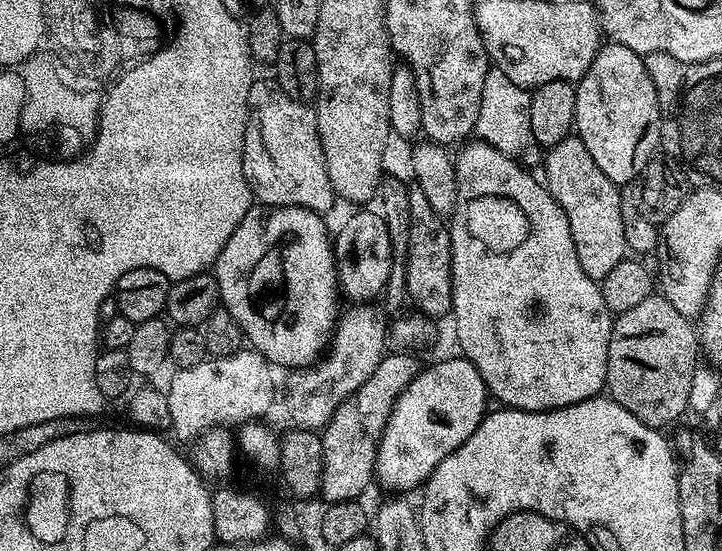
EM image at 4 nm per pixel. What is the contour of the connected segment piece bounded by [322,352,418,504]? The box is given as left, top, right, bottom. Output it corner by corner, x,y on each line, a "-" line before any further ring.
393,352
385,354
382,362
378,362
378,370
334,410
330,422
322,429
322,450
324,451
324,477
322,479
322,496
328,504
337,504
343,500
360,500
363,492
367,490
368,483
373,483
376,471
376,448
380,444
380,435
384,433
386,422
390,418
392,408
396,405
396,399
400,397
410,386
410,382
415,378
418,365
417,357
405,352

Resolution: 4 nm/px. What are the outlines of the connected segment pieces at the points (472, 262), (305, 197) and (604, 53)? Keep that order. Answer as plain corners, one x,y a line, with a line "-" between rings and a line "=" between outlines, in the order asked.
468,142
463,145
454,156
456,165
456,207
450,217
448,224
448,233
450,234
450,250
452,251
452,310
450,313
451,319
456,319
456,340
460,343
459,351
462,353
465,360
469,360
478,370
478,374
482,374
482,382
488,388
489,397
493,401
501,400
501,405
509,408
517,408
523,412
548,412
551,408
565,408
571,404
577,404
583,400
590,400
594,396
601,395
605,391
608,382
608,351
610,350
610,338
612,337
612,321
614,313
606,306
606,298
602,294
600,284
592,280
586,274
586,270
582,270
582,262
578,262
578,250
574,250
574,238
570,234
570,222
566,222
566,214
562,214
562,206
558,206
558,202
554,202
554,198
548,192
547,187
539,179
536,180
531,176
529,169
525,165
516,163
511,156
502,154
494,146
483,142
=
253,79
248,95
248,125
244,131
244,173
253,197
261,205
272,208
305,208
311,212
328,214
334,201
330,176
326,174
326,158
318,138
316,109
302,101
288,98
275,83
=
611,42
605,43
597,52
594,62
586,70
586,74
576,84
576,122
575,135
590,150
590,158
598,162
598,170
606,174
618,186
625,186
637,179
640,171
658,152
660,142
660,107
658,94
654,90
654,82
650,74
646,74
644,56
630,50
630,46
622,46

